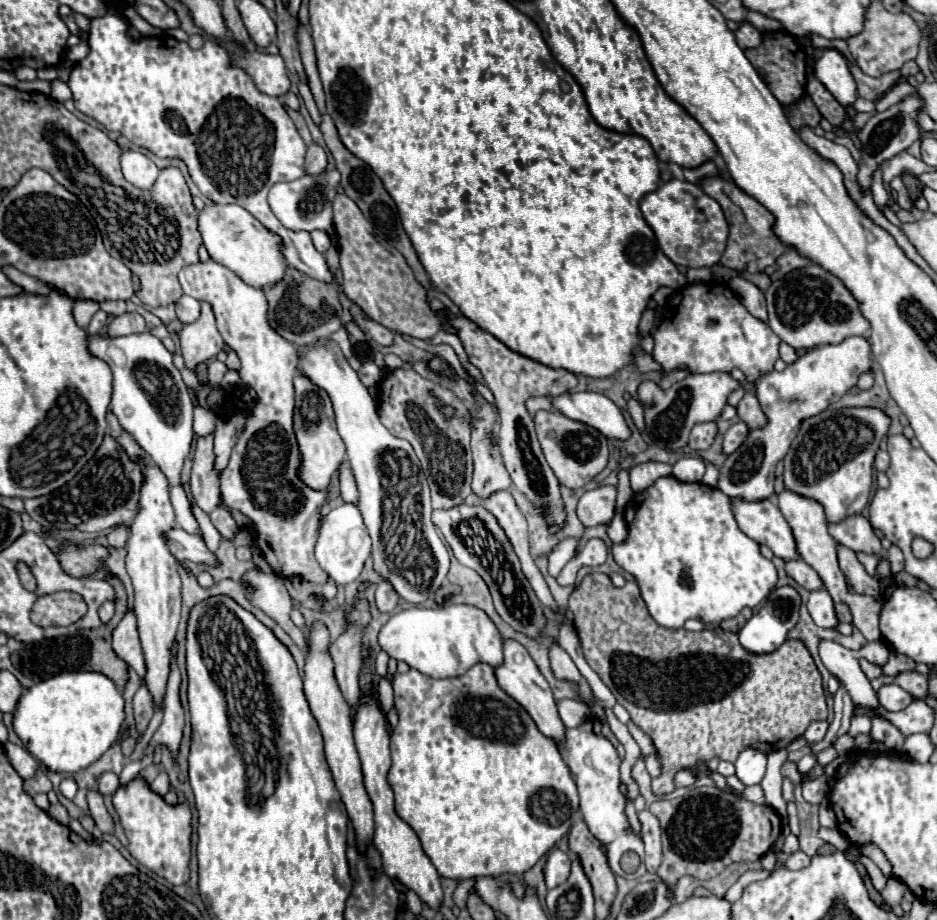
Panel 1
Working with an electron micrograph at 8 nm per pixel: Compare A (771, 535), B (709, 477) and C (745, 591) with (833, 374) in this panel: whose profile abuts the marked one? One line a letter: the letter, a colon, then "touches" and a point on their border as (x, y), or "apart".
A: touches (752, 501)
B: touches (718, 478)
C: touches (724, 493)

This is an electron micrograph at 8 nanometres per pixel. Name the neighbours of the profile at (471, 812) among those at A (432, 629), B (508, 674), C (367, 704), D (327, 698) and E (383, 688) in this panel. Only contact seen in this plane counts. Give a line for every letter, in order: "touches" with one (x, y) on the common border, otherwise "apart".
A: touches (453, 675)
B: touches (522, 707)
C: touches (401, 817)
D: apart
E: touches (393, 693)

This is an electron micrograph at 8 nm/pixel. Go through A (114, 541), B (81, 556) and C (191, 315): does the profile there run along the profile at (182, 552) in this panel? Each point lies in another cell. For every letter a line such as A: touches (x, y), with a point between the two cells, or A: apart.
A: apart
B: apart
C: apart

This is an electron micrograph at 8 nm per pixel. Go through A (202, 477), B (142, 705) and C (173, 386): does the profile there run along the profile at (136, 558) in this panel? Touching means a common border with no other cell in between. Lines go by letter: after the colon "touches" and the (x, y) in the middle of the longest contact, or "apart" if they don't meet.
A: apart
B: touches (149, 694)
C: touches (151, 462)

